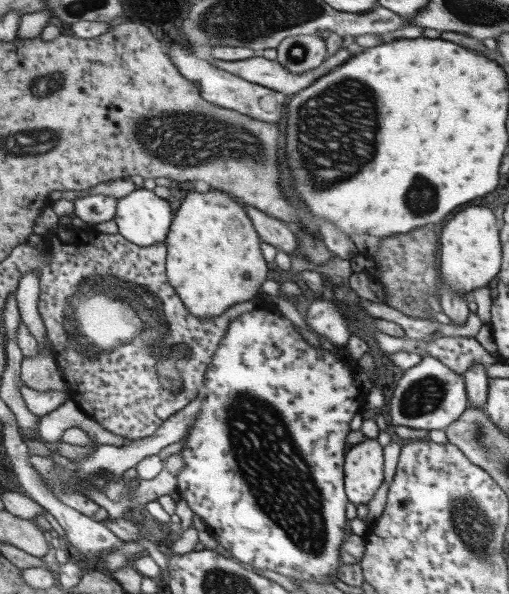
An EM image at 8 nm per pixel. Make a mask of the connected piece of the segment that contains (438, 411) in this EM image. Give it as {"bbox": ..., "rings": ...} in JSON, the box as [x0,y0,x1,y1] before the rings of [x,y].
{"bbox":[389,354,467,430],"rings":[[[425,354],[425,356],[421,356],[421,360],[415,366],[405,369],[398,378],[391,393],[391,400],[389,400],[389,422],[395,426],[407,426],[413,430],[443,430],[459,418],[467,406],[467,394],[462,374],[449,370],[445,364],[441,364],[439,360]]]}

